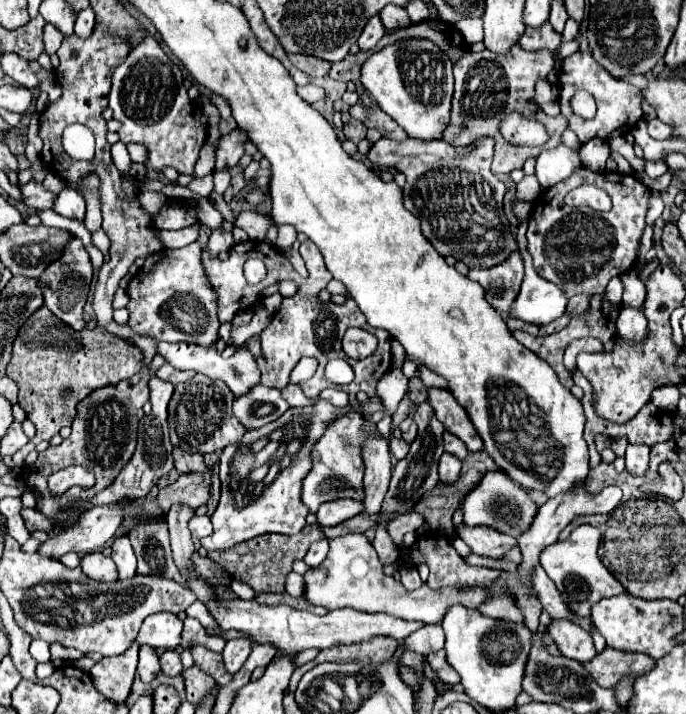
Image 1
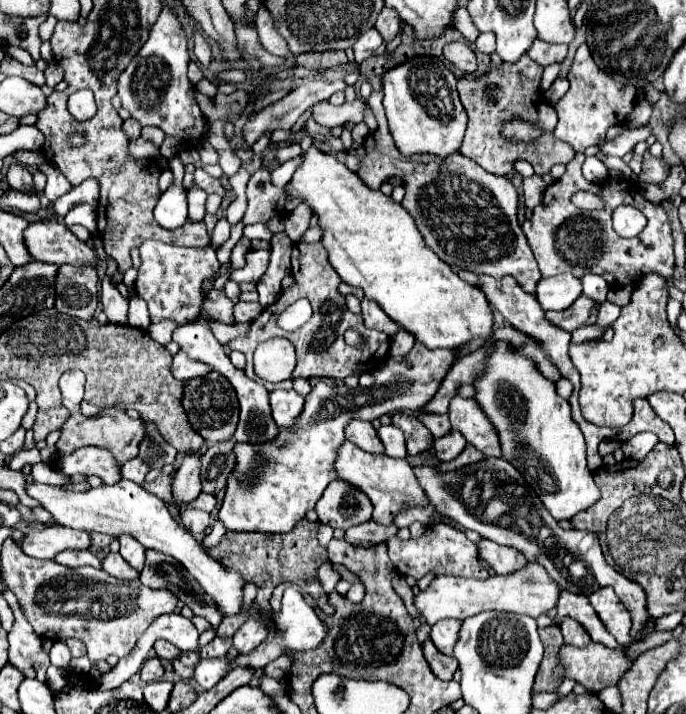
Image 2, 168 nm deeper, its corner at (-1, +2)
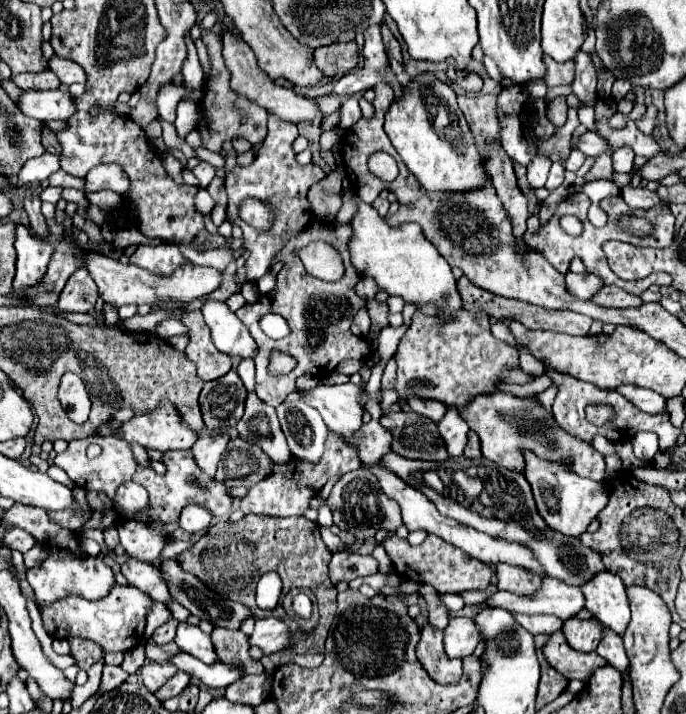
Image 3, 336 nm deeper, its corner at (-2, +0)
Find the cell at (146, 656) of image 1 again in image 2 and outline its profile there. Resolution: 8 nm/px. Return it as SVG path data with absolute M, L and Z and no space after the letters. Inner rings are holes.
M157 656L145 660L145 664L141 666L141 672L139 674L141 674L141 680L145 684L155 682L155 680L161 680L161 676L163 676L163 664L161 664L161 660Z

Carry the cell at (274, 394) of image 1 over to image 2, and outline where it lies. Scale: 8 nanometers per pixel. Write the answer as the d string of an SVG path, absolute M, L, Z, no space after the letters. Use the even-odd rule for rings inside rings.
M273 390L269 392L269 404L277 426L291 426L303 410L303 396L295 390Z

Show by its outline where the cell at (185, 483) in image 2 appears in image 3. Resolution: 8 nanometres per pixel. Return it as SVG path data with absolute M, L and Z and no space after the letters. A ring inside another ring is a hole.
M204 432L198 442L192 446L192 452L194 452L194 460L196 464L206 472L206 474L216 474L216 466L218 466L218 460L220 456L224 454L228 442L230 442L230 434L210 434L210 432Z

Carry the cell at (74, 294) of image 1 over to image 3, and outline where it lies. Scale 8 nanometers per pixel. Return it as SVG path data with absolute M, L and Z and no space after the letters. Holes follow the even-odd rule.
M86 268L76 270L68 284L64 286L60 300L58 300L58 308L66 310L66 312L90 312L94 310L94 304L98 300L98 288L94 286L94 280L90 278Z

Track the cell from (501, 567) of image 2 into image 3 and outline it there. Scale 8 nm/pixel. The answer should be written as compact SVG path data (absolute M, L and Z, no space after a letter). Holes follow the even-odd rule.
M500 564L496 566L496 574L498 574L498 588L518 594L518 596L530 596L538 592L538 586L542 584L542 580L520 568L520 566L510 566L510 564Z

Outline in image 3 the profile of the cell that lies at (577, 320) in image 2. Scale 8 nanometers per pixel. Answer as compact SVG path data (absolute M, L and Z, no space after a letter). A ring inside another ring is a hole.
M604 286L594 298L598 306L608 306L608 308L630 308L630 306L640 306L642 300L634 294L628 294L626 290L618 286Z

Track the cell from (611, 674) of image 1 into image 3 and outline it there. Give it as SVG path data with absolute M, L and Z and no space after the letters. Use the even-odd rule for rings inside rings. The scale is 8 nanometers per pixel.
M562 632L550 634L542 652L544 652L548 664L552 668L556 668L568 680L572 680L572 678L588 680L594 674L596 668L606 664L606 660L602 656L598 656L596 652L584 654L584 652L578 652L578 650L570 648Z

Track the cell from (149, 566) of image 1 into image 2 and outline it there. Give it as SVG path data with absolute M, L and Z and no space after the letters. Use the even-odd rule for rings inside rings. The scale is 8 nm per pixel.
M145 552L145 568L139 576L139 580L149 588L165 588L177 594L177 598L189 606L197 616L203 616L209 620L213 628L219 626L221 614L217 612L213 600L201 590L201 586L173 560L173 556L165 556L163 552Z

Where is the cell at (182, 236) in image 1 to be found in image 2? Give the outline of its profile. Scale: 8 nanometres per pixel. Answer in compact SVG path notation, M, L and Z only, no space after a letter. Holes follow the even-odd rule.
M193 186L189 190L189 218L193 222L201 222L205 218L205 198L207 192L203 192L201 188Z

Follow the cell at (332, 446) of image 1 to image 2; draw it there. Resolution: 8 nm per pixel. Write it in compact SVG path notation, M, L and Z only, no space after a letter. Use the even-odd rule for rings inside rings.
M349 440L341 444L337 450L337 460L335 460L335 472L339 480L345 480L347 484L353 484L355 488L361 488L373 504L373 520L379 524L391 524L393 516L403 504L413 504L413 506L427 506L429 500L419 486L417 478L413 476L413 468L409 466L407 460L395 460L389 456L373 456L363 452L361 448L353 446Z

